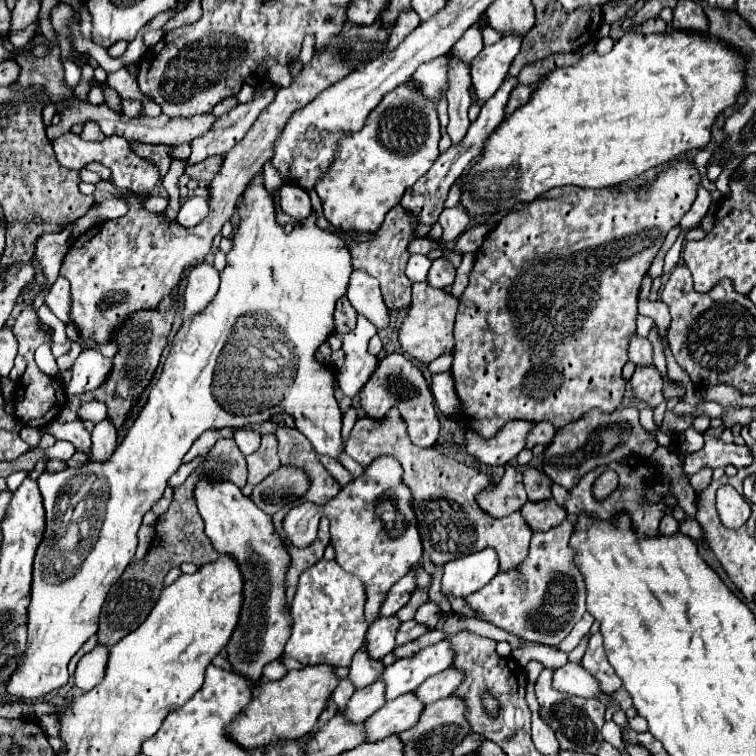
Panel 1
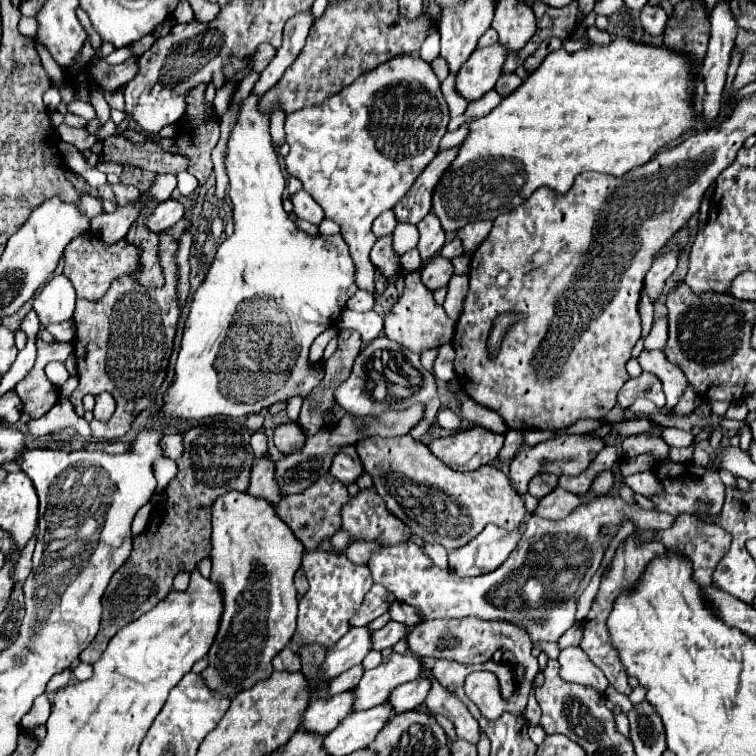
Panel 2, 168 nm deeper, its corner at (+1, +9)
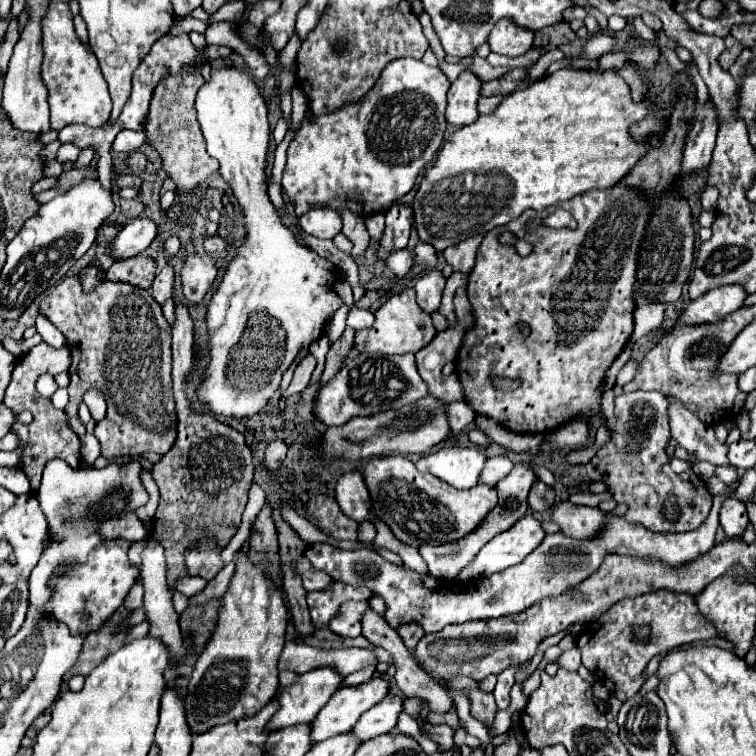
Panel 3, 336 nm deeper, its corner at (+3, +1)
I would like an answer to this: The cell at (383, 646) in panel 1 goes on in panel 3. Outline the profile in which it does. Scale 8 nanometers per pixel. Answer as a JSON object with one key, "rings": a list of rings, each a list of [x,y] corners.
{"rings":[[[319,667],[311,673],[303,673],[291,687],[279,693],[281,709],[269,723],[271,731],[297,723],[311,723],[341,685],[343,677],[333,667]]]}

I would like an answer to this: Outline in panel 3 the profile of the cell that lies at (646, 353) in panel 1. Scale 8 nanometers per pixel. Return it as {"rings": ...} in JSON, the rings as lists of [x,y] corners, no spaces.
{"rings":[[[667,395],[669,401],[669,425],[671,425],[671,437],[687,451],[693,451],[697,459],[709,461],[713,465],[727,465],[727,445],[719,443],[715,439],[713,429],[707,429],[703,421],[697,419],[683,403],[679,403],[675,397]]]}

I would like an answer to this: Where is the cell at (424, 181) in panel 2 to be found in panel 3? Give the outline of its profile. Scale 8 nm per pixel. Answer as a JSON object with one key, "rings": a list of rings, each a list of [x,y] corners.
{"rings":[[[393,205],[387,209],[385,213],[385,235],[381,239],[381,249],[377,253],[379,259],[387,259],[387,253],[389,249],[403,249],[407,247],[407,241],[409,241],[409,233],[411,233],[411,227],[413,227],[413,211],[411,211],[411,205]]]}

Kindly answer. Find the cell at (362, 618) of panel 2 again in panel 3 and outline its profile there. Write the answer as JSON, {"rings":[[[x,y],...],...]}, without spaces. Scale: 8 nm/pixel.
{"rings":[[[347,601],[341,605],[337,617],[331,619],[329,629],[343,637],[357,637],[361,633],[359,619],[363,619],[363,611],[367,611],[367,601]]]}

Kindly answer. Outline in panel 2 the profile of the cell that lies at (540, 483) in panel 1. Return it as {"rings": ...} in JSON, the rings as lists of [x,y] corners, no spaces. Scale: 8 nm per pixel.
{"rings":[[[541,473],[541,475],[535,475],[529,483],[529,494],[533,495],[535,499],[543,499],[545,495],[549,495],[555,487],[557,487],[557,475],[553,473]]]}

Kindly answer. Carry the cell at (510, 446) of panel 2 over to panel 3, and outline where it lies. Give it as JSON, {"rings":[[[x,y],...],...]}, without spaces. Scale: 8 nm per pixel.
{"rings":[[[499,455],[499,457],[491,457],[481,473],[481,483],[487,483],[487,485],[495,485],[499,483],[509,471],[511,471],[513,463],[507,455]]]}

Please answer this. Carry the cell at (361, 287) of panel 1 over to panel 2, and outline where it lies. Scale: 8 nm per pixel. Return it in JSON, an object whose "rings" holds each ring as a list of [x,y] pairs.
{"rings":[[[397,55],[373,71],[367,71],[361,79],[353,81],[333,97],[327,97],[321,105],[303,107],[287,115],[285,137],[291,151],[285,157],[285,169],[291,177],[303,183],[303,191],[307,191],[323,207],[327,219],[339,223],[341,235],[349,245],[357,267],[359,289],[373,293],[375,267],[369,261],[369,251],[377,241],[371,231],[373,221],[383,211],[393,209],[421,171],[433,161],[439,151],[439,141],[447,131],[447,123],[449,107],[441,93],[441,81],[429,63],[415,55]]]}

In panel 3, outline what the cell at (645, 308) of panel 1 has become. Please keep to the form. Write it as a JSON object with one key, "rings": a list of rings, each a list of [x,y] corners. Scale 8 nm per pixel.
{"rings":[[[629,361],[621,371],[619,371],[619,375],[617,375],[617,385],[625,385],[625,383],[629,383],[633,377],[635,377],[635,371],[639,369],[639,361]]]}

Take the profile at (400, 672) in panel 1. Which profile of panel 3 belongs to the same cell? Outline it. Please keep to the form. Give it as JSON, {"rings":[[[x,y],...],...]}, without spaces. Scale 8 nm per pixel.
{"rings":[[[381,677],[369,679],[367,683],[355,687],[337,689],[329,699],[329,703],[311,723],[313,725],[311,737],[315,739],[315,743],[351,731],[359,721],[359,717],[389,693],[389,687],[391,687],[389,679]]]}

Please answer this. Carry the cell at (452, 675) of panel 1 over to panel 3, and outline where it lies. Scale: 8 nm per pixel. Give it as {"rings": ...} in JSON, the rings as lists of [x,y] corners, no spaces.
{"rings":[[[387,695],[387,699],[381,699],[375,707],[371,707],[369,711],[365,711],[365,715],[359,717],[359,723],[353,727],[353,731],[361,741],[389,733],[397,727],[401,713],[403,713],[403,697]]]}

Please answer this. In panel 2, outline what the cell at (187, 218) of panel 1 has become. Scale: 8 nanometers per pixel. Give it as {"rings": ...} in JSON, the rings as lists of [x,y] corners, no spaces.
{"rings":[[[169,199],[165,203],[159,203],[145,219],[145,227],[153,233],[163,233],[169,227],[173,227],[177,221],[185,217],[185,205],[181,201]]]}

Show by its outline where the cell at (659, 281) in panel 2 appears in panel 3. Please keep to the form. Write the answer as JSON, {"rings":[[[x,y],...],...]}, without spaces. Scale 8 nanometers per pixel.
{"rings":[[[663,303],[639,305],[635,311],[635,331],[633,331],[629,341],[637,341],[643,335],[647,335],[651,329],[659,327],[663,323],[663,311],[665,311]]]}

